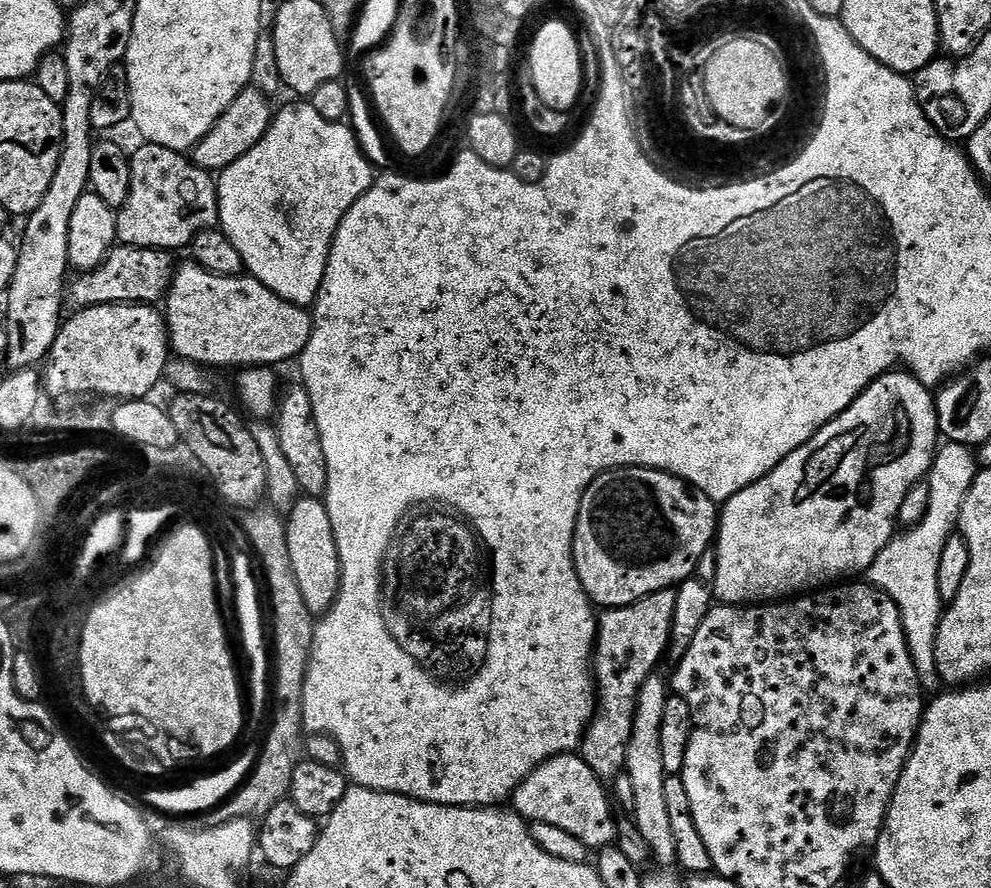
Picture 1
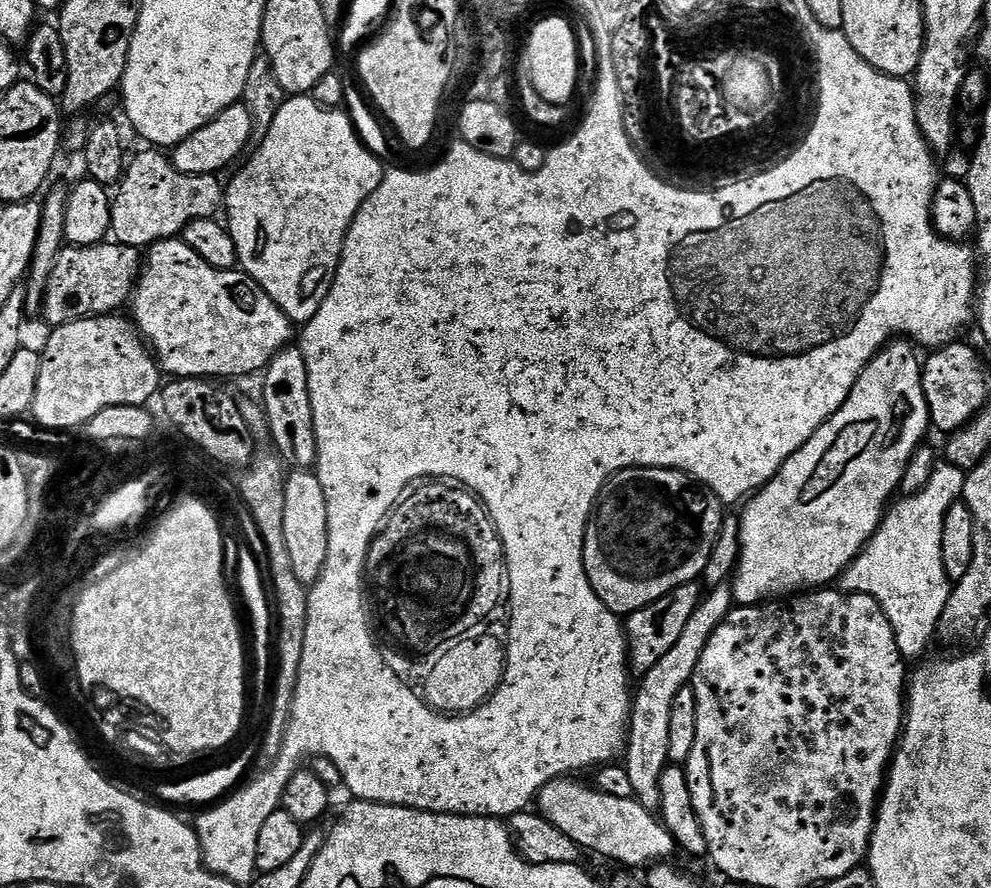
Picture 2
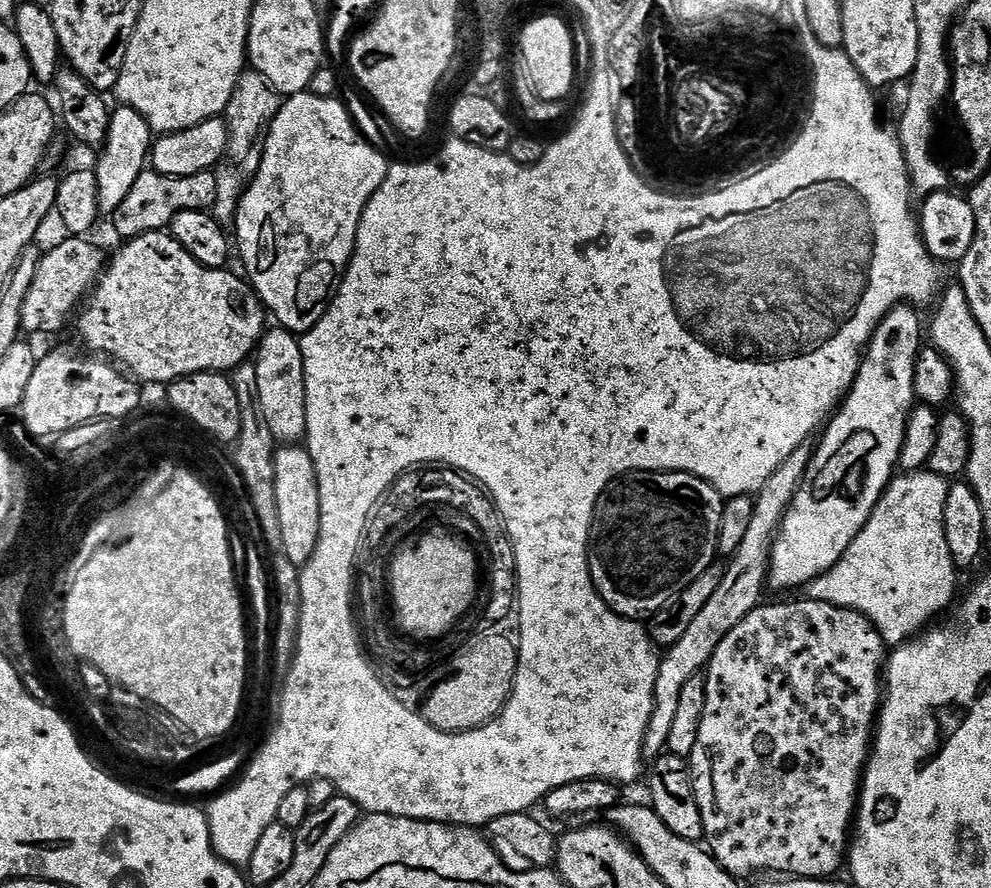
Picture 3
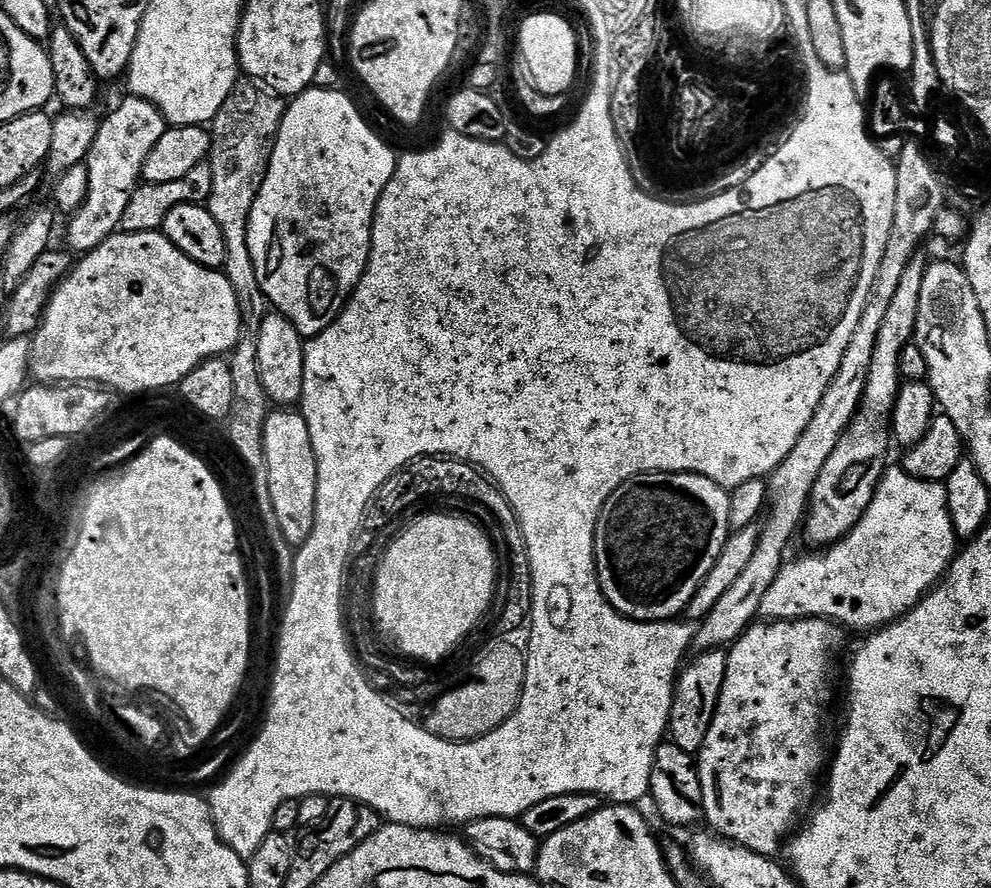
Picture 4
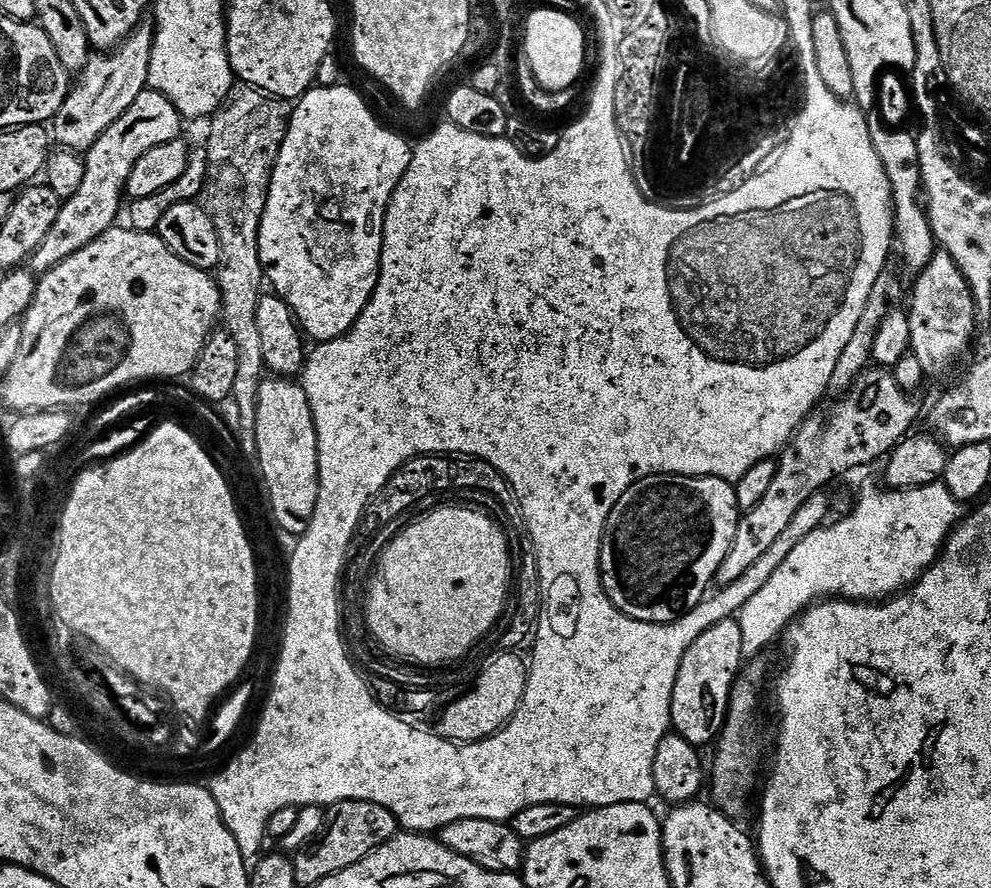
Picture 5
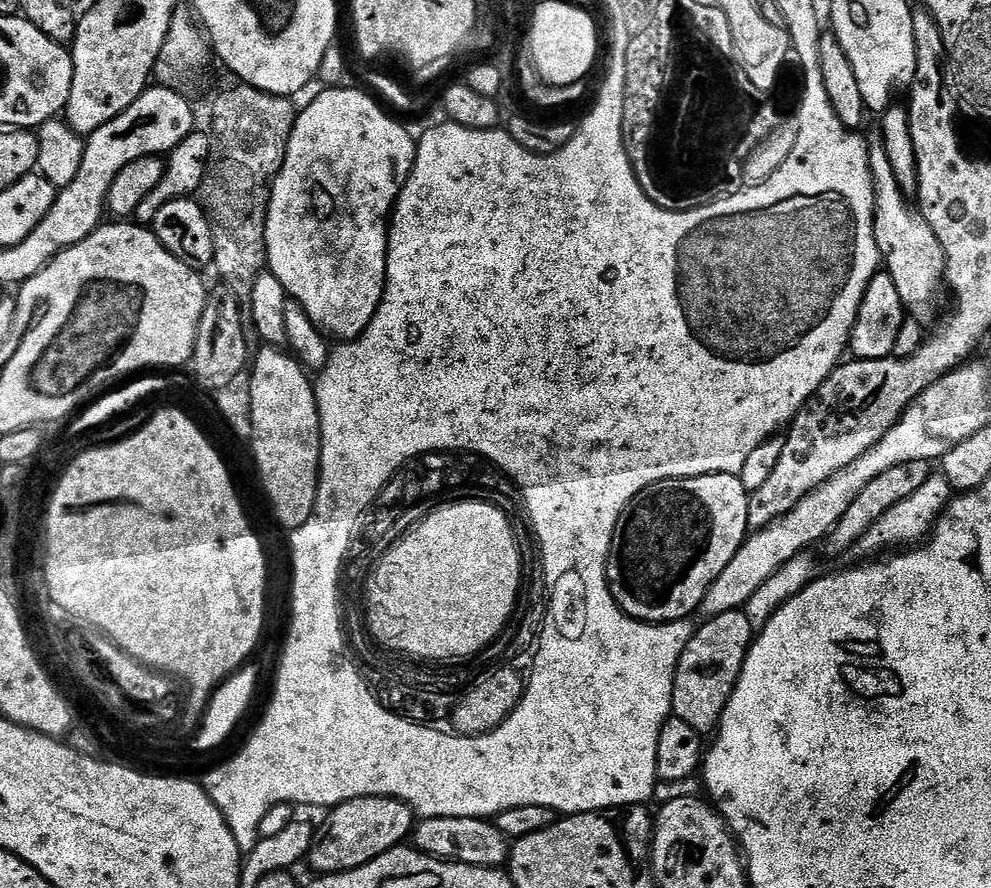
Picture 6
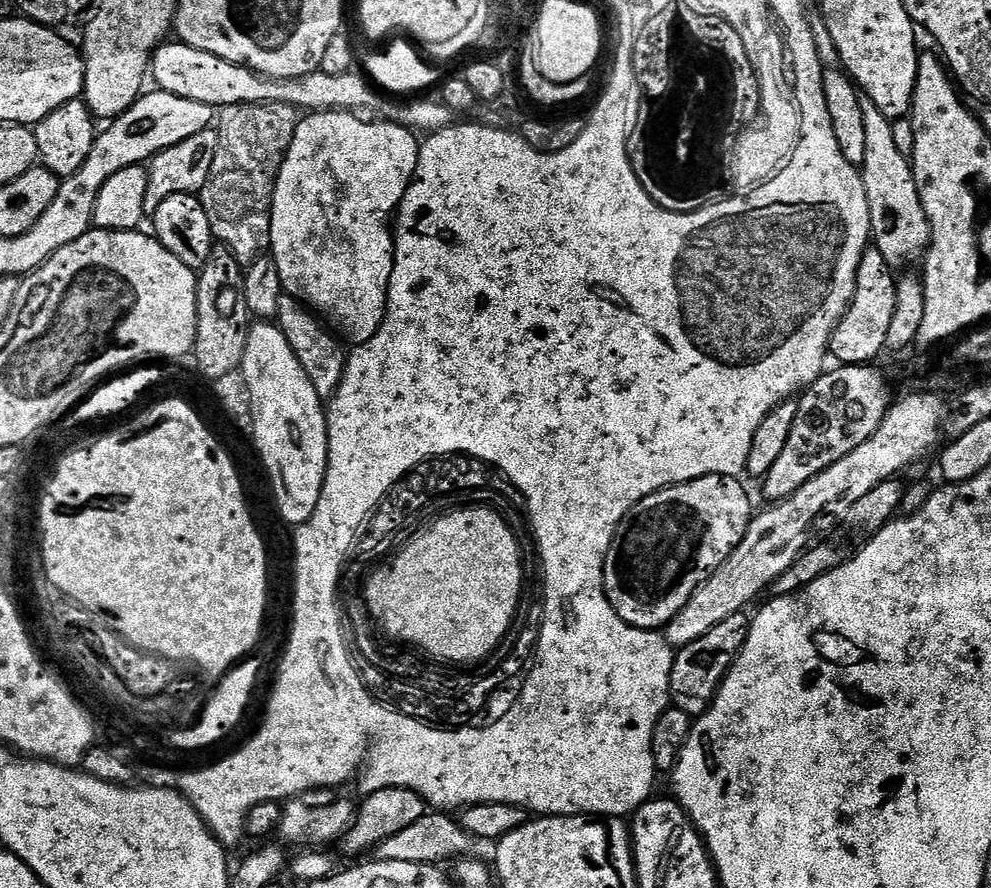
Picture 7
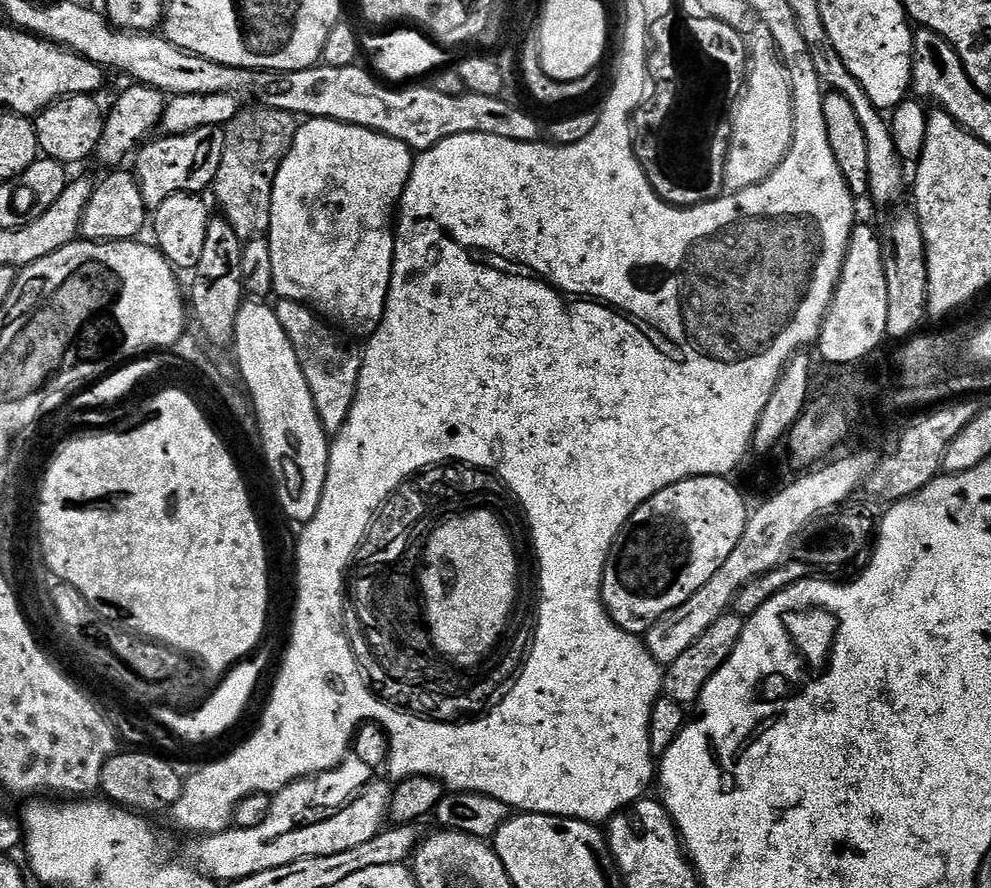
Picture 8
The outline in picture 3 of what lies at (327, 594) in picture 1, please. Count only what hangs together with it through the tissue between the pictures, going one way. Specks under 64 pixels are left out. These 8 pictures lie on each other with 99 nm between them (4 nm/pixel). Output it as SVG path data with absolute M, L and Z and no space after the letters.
M284 446L277 451L274 490L278 494L278 522L282 522L282 550L292 564L306 565L314 558L322 526L318 478L307 447Z

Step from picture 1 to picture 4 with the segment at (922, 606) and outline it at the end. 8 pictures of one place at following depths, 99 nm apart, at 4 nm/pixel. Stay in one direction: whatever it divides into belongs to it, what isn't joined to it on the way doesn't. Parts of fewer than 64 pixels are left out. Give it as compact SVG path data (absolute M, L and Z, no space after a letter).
M885 467L874 498L864 517L850 531L823 550L812 550L809 556L789 559L780 569L760 605L760 616L769 620L801 620L803 616L820 616L845 629L879 630L885 624L901 620L920 603L951 569L958 551L958 537L948 509L944 484L935 480L919 480L904 467Z

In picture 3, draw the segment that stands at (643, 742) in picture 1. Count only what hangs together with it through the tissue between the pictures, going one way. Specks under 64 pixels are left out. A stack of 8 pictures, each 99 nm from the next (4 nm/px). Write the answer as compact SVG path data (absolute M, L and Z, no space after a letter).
M811 443L798 446L774 474L760 487L760 491L754 496L754 518L750 518L750 527L746 538L742 538L742 546L727 561L724 577L718 590L702 611L694 618L694 622L682 634L678 642L674 642L671 648L661 655L660 669L658 670L658 682L654 682L654 714L650 714L650 726L646 730L644 739L644 760L651 762L656 760L668 747L670 730L674 723L674 717L678 711L678 698L682 695L682 689L690 678L701 675L712 661L714 650L722 643L722 638L746 618L756 608L760 607L765 599L766 585L768 583L768 561L772 558L772 544L776 540L776 532L780 523L784 520L786 510L792 505L794 494L804 481L806 470L812 461L814 448Z

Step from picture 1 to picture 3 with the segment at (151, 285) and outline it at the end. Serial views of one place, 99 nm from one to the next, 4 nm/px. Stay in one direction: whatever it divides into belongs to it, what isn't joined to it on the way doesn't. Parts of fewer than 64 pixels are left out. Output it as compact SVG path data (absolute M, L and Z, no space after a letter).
M73 235L64 239L68 240L62 241L49 252L45 251L38 262L34 286L30 286L30 294L26 294L26 302L22 306L22 329L25 333L45 332L52 336L62 331L67 324L69 327L70 321L104 273L106 256L100 253L98 245L91 244L91 239Z

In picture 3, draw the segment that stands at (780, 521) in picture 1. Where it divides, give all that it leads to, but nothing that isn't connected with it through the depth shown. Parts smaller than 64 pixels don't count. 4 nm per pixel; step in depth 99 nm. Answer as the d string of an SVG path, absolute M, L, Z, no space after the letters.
M905 302L899 304L897 308L891 308L884 315L883 322L876 327L876 332L861 359L860 373L856 376L856 381L849 388L838 411L827 421L823 429L824 437L821 438L820 445L818 443L815 445L804 481L794 494L792 505L786 510L784 520L776 532L776 540L772 544L767 583L771 591L772 588L776 592L784 592L787 588L803 589L822 574L826 574L826 570L833 568L838 558L846 554L850 542L858 538L874 506L878 506L882 494L892 483L903 448L908 416L917 403L914 366L922 341L920 341L920 316L916 312L919 311Z

